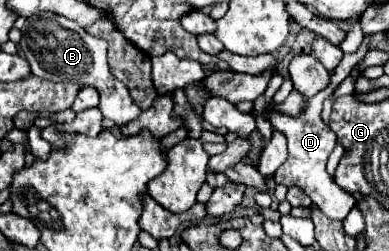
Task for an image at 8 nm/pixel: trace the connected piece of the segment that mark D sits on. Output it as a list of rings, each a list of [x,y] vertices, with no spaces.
[[[365,35],[359,49],[353,53],[344,53],[341,63],[335,69],[331,76],[331,80],[327,89],[317,93],[315,97],[309,99],[309,105],[307,109],[299,115],[299,117],[289,117],[289,115],[283,115],[283,113],[275,113],[273,115],[273,129],[285,133],[287,137],[287,147],[289,147],[289,157],[287,161],[275,171],[273,179],[275,183],[281,183],[281,185],[287,185],[287,187],[299,187],[301,191],[305,191],[311,201],[331,219],[345,219],[347,213],[351,211],[351,207],[355,207],[355,199],[351,193],[345,193],[345,189],[341,189],[327,173],[325,165],[327,165],[327,159],[331,155],[331,151],[335,149],[335,133],[323,125],[321,121],[321,107],[323,107],[323,101],[335,91],[335,89],[341,84],[341,82],[350,75],[355,65],[360,62],[368,51],[369,35]]]

